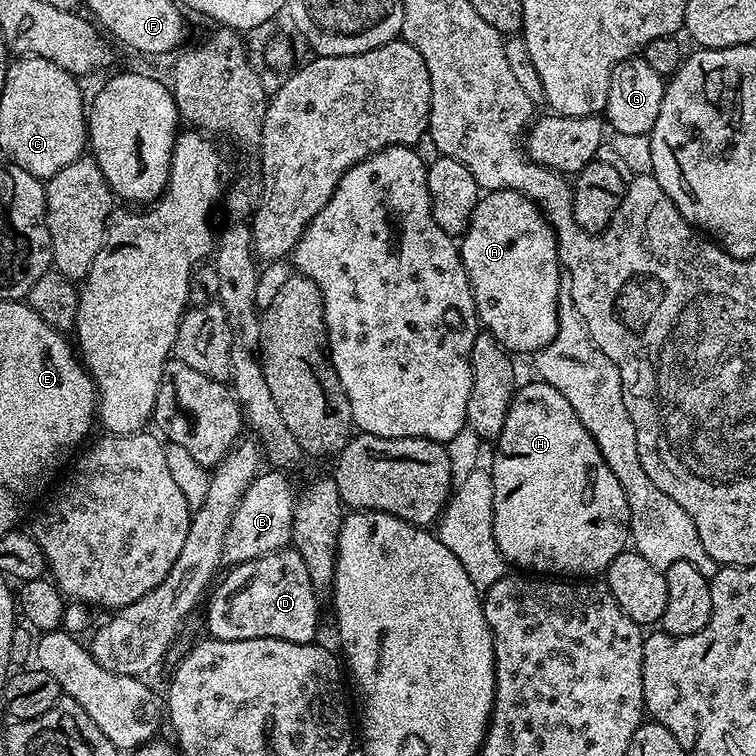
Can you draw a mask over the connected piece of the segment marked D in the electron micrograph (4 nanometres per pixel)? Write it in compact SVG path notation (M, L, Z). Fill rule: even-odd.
M281 548L279 552L229 567L227 571L224 581L222 576L206 600L207 635L211 639L278 638L299 644L310 644L317 639L318 597L312 588L306 562L302 562L295 548Z

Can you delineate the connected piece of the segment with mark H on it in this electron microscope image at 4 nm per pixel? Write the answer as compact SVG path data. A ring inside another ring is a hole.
M533 379L533 384L521 383L517 387L515 396L510 402L510 410L506 414L506 426L502 426L502 434L496 437L496 457L490 463L492 481L494 482L494 538L498 542L498 550L503 554L509 565L517 564L517 569L527 570L532 574L547 574L552 578L592 578L595 572L603 573L618 558L618 554L625 551L630 544L630 517L628 514L628 499L610 466L606 466L606 458L598 450L590 430L582 426L578 414L574 414L574 406L554 390L554 386L543 380Z

